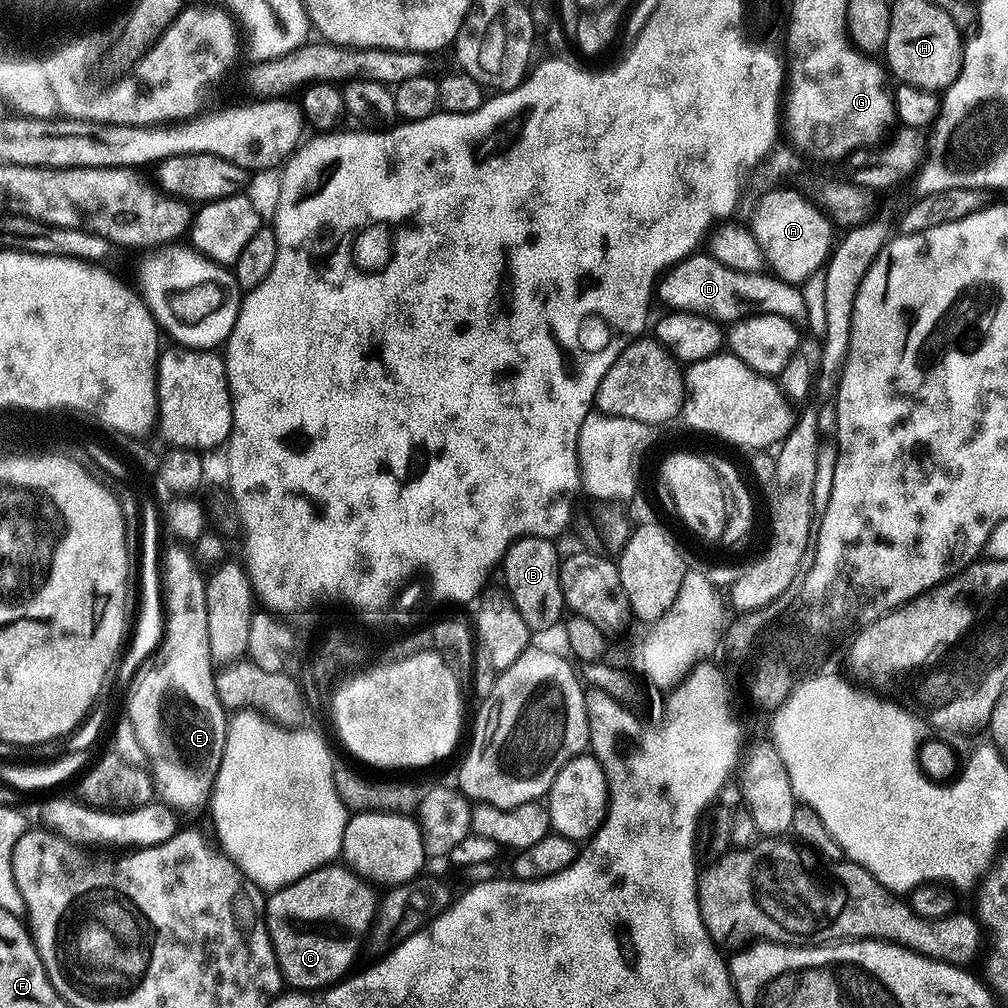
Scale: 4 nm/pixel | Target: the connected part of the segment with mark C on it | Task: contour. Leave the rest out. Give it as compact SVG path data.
M333 862L324 865L323 868L314 870L310 874L306 874L302 878L298 878L298 882L294 882L290 886L280 888L271 893L266 900L266 919L268 922L268 937L274 946L274 954L276 961L280 967L280 974L285 985L288 984L292 990L323 990L347 977L353 971L352 963L356 960L356 955L360 952L360 947L364 944L364 939L368 936L368 931L373 931L374 925L378 919L378 892L369 881L364 880L361 876L356 875L351 868L341 866L339 863Z

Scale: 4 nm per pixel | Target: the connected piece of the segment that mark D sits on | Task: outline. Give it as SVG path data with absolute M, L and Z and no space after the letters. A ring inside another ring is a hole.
M693 254L673 264L661 275L654 296L661 300L665 309L673 312L693 312L709 316L717 322L735 322L745 316L774 314L793 322L800 322L807 314L801 289L788 284L775 274L767 271L742 273L723 265L711 254Z

